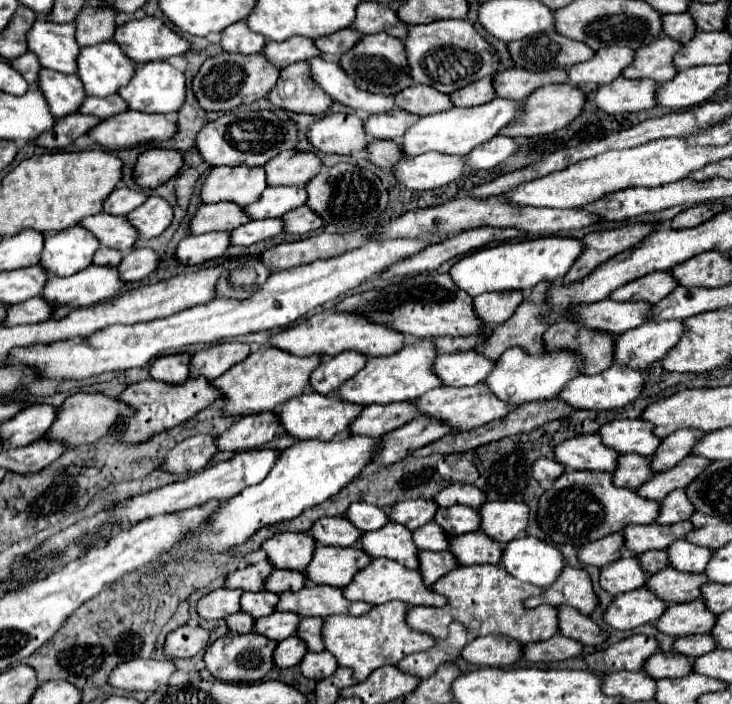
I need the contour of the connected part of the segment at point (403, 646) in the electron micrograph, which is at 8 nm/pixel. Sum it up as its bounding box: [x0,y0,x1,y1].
[322,602,436,682]

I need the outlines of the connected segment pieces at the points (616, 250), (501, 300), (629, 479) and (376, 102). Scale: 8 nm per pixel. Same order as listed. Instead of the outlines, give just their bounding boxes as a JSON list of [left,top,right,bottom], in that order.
[[562,224,654,284],[474,294,524,326],[614,454,654,488],[310,56,394,114]]

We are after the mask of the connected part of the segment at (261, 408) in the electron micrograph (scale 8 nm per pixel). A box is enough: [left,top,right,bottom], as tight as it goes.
[210,346,320,416]

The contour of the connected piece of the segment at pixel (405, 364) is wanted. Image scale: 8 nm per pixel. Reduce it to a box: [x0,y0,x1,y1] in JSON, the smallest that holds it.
[336,340,440,406]

